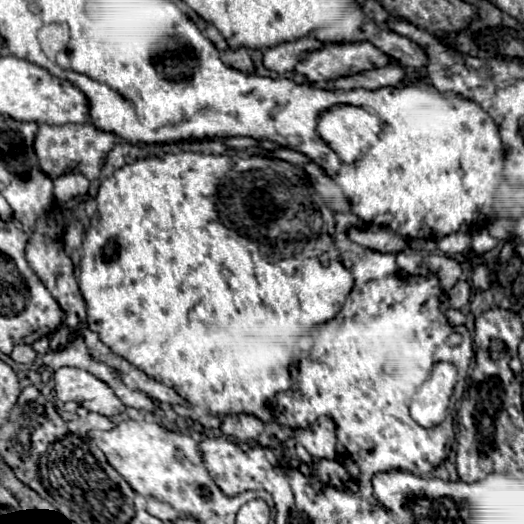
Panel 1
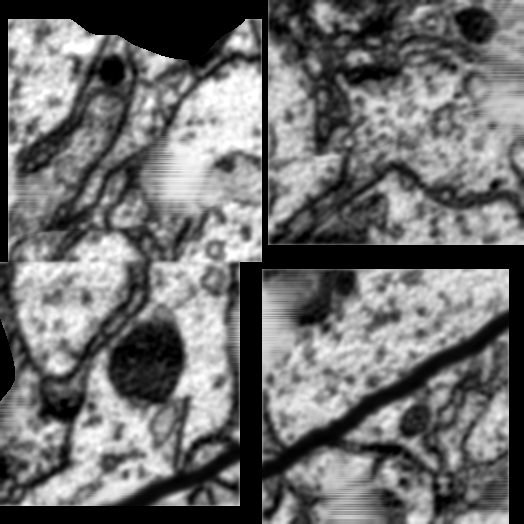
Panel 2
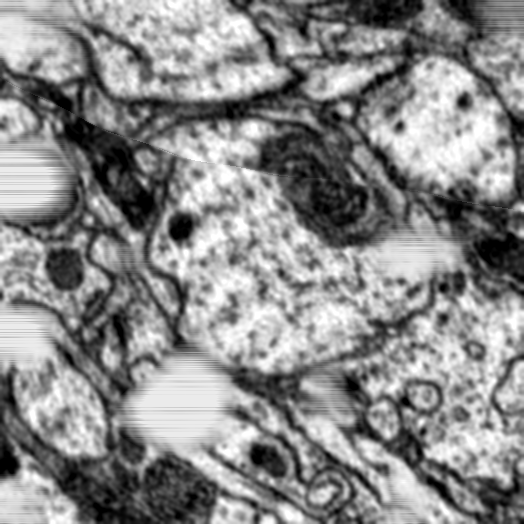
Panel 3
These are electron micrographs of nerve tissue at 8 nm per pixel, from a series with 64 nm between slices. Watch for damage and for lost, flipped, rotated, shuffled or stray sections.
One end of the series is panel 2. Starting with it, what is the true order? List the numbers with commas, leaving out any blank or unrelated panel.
2, 1, 3

